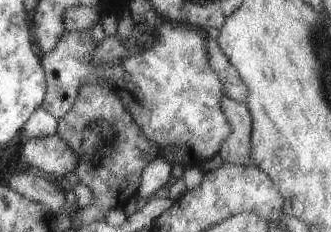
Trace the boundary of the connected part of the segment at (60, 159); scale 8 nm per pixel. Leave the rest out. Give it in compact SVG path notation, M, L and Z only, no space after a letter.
M57 133L25 142L21 150L21 160L29 169L49 176L64 176L74 172L78 165L76 152Z

